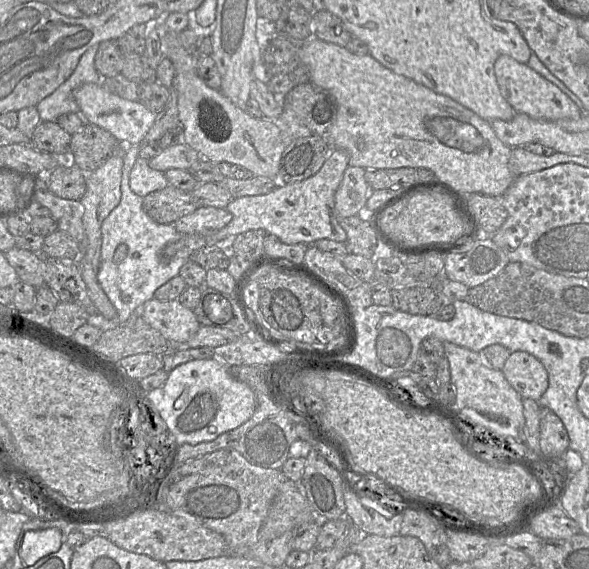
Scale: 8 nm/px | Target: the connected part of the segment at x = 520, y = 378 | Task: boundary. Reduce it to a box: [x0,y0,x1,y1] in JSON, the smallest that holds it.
[502,352,548,402]

